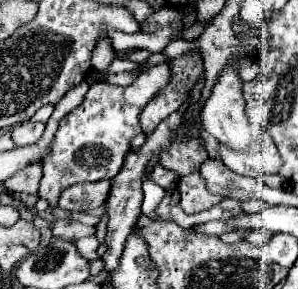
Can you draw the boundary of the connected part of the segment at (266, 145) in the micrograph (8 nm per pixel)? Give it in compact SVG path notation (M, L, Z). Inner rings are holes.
M260 137L260 141L254 141L252 149L248 153L232 153L220 145L222 161L228 169L232 169L238 175L266 175L266 173L278 173L282 167L282 161L278 157L278 149L274 147L271 137Z

